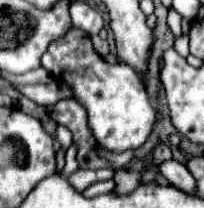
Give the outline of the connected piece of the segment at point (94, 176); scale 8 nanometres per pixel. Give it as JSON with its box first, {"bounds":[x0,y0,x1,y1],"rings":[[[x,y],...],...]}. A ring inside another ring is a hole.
{"bounds":[68,169,114,191],"rings":[[[78,169],[76,173],[72,173],[68,177],[68,183],[76,191],[84,191],[92,183],[104,181],[104,179],[112,179],[112,173],[114,173],[112,169],[102,169],[102,171],[82,171],[82,169]]]}

